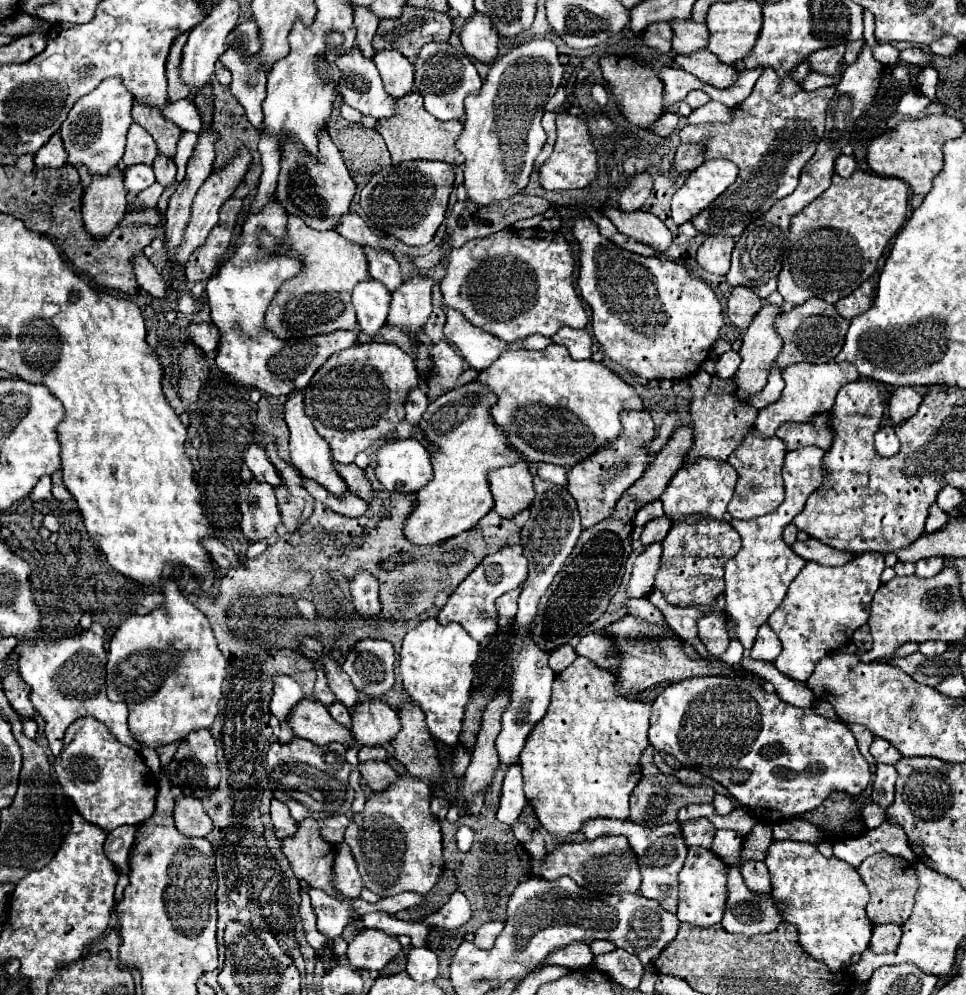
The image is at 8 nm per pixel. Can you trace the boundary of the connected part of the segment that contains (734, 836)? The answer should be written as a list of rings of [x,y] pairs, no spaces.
[[[718,830],[714,834],[714,842],[710,850],[720,856],[726,864],[736,864],[740,860],[740,842],[742,836],[734,830]]]

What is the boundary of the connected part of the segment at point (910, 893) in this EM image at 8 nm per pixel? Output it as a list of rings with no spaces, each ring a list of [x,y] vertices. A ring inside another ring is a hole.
[[[882,852],[882,854],[874,854],[874,856],[866,858],[860,864],[858,874],[862,876],[864,884],[870,890],[870,902],[868,902],[868,908],[866,908],[868,918],[874,924],[892,922],[892,924],[902,926],[908,920],[910,912],[912,912],[914,896],[916,896],[916,888],[918,888],[918,878],[916,878],[916,872],[914,872],[912,864],[902,860],[902,858],[888,856],[888,854]]]

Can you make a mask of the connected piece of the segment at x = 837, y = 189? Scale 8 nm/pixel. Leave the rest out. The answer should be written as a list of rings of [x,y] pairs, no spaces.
[[[856,170],[850,178],[832,176],[832,184],[806,208],[802,208],[790,220],[788,250],[782,260],[782,272],[778,274],[778,292],[790,306],[804,304],[808,298],[820,298],[836,304],[862,282],[866,282],[878,268],[878,260],[886,250],[886,244],[906,222],[908,212],[908,186],[898,178],[880,178],[876,174],[866,174]]]

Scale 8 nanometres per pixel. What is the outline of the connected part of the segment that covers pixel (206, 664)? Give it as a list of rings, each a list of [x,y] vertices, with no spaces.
[[[172,576],[164,586],[164,604],[146,616],[128,616],[116,634],[112,636],[106,664],[106,686],[112,702],[124,702],[128,706],[128,726],[134,740],[158,748],[162,744],[178,742],[194,728],[210,728],[222,698],[222,682],[226,676],[226,660],[218,650],[208,618],[186,600],[180,584],[180,576]]]

